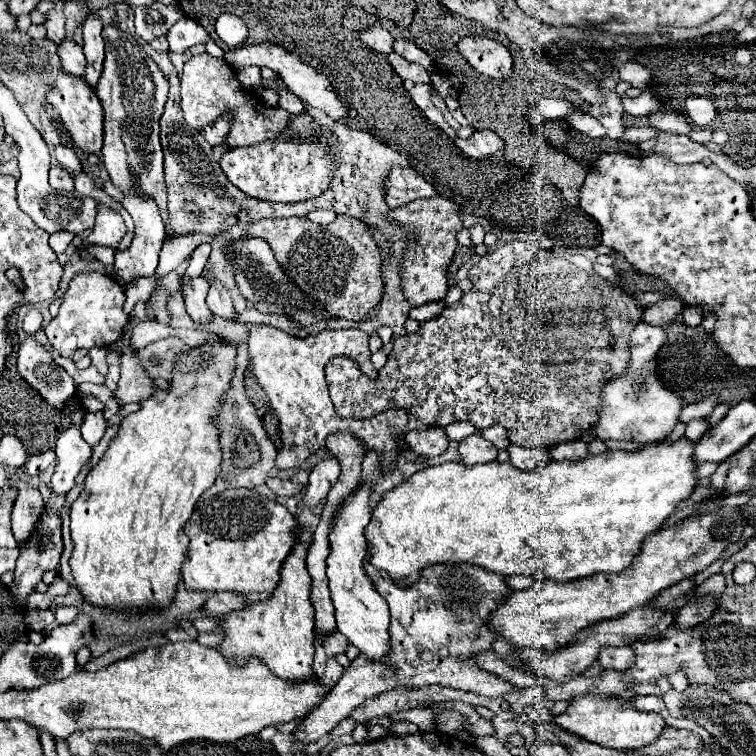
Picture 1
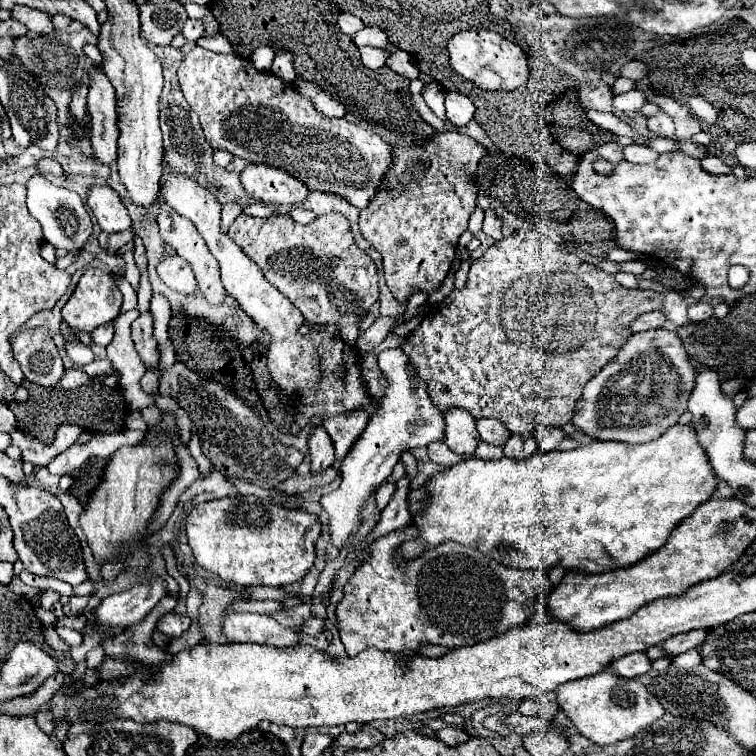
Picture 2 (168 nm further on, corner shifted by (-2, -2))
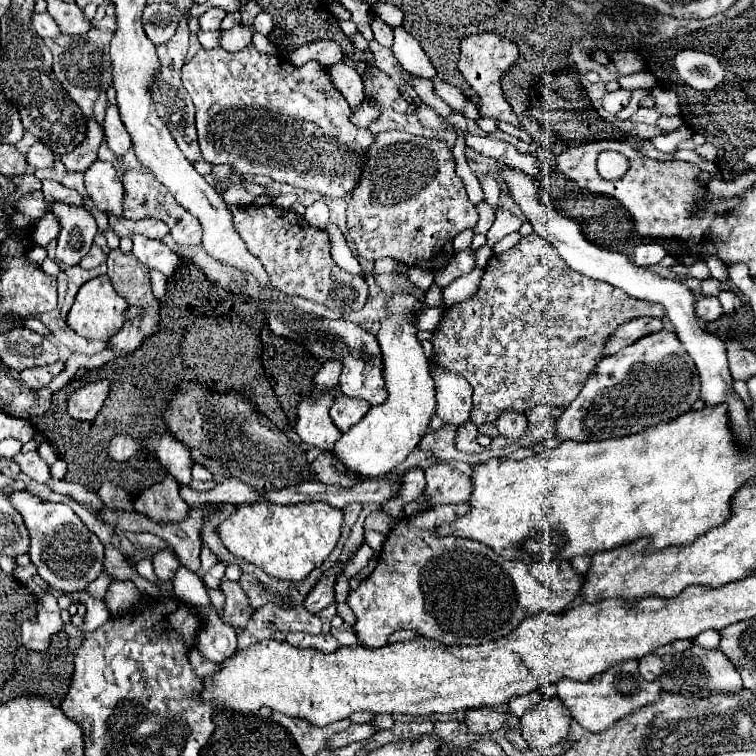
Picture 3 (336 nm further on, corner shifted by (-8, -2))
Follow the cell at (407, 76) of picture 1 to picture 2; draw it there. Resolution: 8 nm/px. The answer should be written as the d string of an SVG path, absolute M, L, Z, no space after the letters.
M359 47L359 53L361 53L361 61L367 69L379 69L385 65L385 59L387 59L387 53L383 49L377 49L377 47Z

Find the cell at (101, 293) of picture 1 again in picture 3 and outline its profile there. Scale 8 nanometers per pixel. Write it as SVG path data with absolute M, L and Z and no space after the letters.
M99 275L87 283L83 283L83 287L79 289L75 303L67 315L67 325L77 331L79 335L87 337L87 339L99 339L99 341L109 341L111 335L115 335L123 323L125 323L125 309L127 309L127 301L117 295L117 291L113 289L111 281L107 275Z

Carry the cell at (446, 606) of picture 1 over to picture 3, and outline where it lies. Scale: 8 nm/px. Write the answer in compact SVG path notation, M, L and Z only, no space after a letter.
M437 505L423 513L403 517L387 535L379 563L375 571L361 581L361 585L349 593L347 605L355 613L353 631L359 643L367 649L387 645L389 635L399 629L413 629L423 637L435 639L443 645L479 645L495 641L511 633L523 619L529 619L541 611L561 613L577 595L583 577L577 575L569 561L553 559L541 563L505 561L487 549L483 543L463 537L435 537L439 521L435 513L465 513L467 505Z

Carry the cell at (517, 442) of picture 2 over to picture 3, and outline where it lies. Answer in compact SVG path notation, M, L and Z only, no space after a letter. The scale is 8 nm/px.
M503 411L499 421L495 423L501 437L505 439L519 439L527 433L527 417L525 415L513 415L513 411Z

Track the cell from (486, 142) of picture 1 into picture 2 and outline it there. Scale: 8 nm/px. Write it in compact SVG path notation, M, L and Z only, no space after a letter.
M455 131L439 133L435 139L429 139L423 145L413 143L407 147L393 147L393 167L389 169L389 175L385 175L381 191L377 191L377 195L371 199L369 207L359 211L359 231L373 245L373 249L381 253L387 287L399 301L407 303L413 289L433 293L449 273L455 257L455 245L461 233L467 231L469 215L475 209L477 187L473 187L473 171L483 155L483 145Z

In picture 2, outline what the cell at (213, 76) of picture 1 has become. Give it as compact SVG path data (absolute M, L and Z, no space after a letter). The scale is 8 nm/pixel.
M193 47L183 57L177 75L187 103L199 115L203 135L211 149L223 149L235 157L247 159L249 163L265 163L289 171L289 175L301 179L311 191L341 195L357 209L367 207L375 197L377 187L391 165L391 147L375 131L363 129L345 119L325 117L313 107L311 99L297 91L293 83L285 83L273 73L257 71L251 59L235 53L213 53L203 47Z

